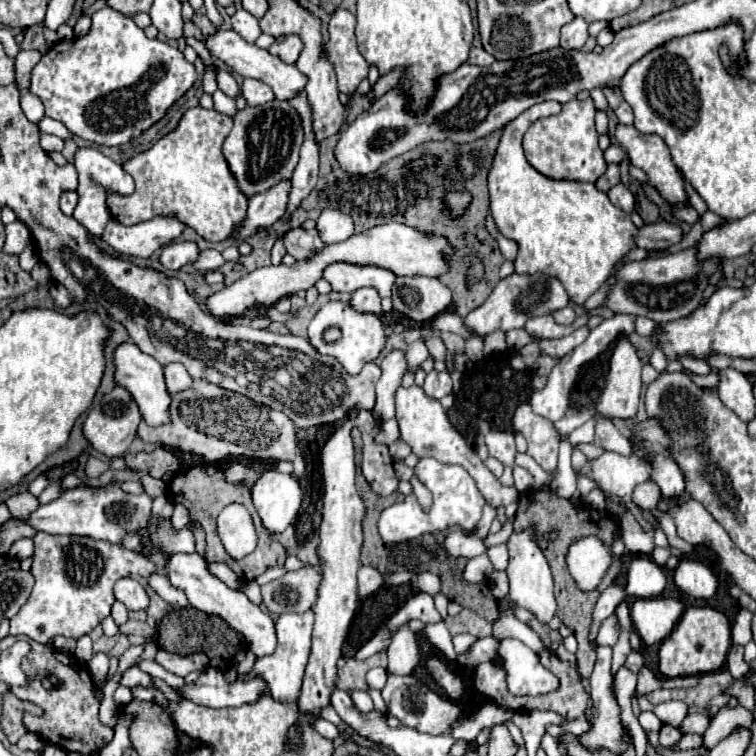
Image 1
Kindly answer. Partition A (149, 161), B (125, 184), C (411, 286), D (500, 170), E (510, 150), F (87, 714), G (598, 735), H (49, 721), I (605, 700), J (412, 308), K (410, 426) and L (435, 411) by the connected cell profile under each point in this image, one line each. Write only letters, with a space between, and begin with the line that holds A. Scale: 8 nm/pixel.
A
B
C J
D E
F H
G I
K L

